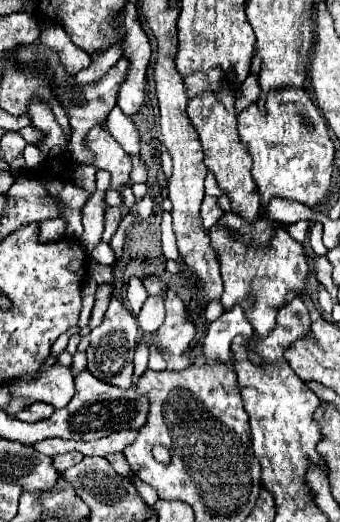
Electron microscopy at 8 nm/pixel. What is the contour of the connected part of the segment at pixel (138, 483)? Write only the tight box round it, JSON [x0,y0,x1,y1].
[134,479,159,506]

